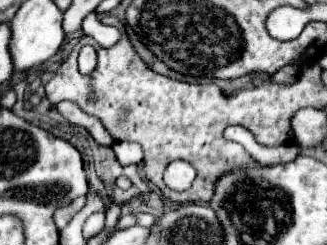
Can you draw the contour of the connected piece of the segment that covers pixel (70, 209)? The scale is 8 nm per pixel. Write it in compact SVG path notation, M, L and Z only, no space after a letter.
M78 197L76 201L72 201L72 203L64 205L64 207L60 207L60 209L54 213L54 221L56 221L58 229L64 229L64 227L70 223L70 219L74 217L74 213L84 207L85 202L85 197Z

